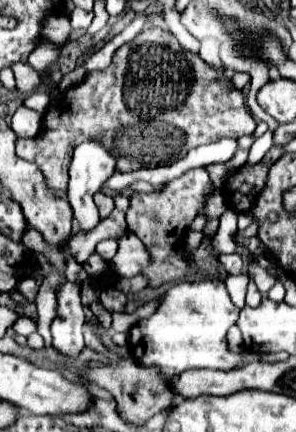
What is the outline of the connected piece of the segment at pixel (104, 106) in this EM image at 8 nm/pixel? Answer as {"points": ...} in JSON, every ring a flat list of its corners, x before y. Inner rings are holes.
{"points":[[161,28,143,30,137,34,131,42,123,44,113,54,113,62,107,70,91,72,81,84,69,88,67,92,59,94,47,108,43,116,45,132,35,138,19,138,17,140,17,156,23,160,31,160,39,166,39,170,45,174,47,184,53,190,65,190,69,176,69,162,71,154,77,148,77,144,85,140,99,140,103,138,105,144,113,144,113,156,117,160,119,172,131,172,145,166,157,166,167,164,183,158,191,148,201,144,211,144,221,138,241,138,255,132,255,120,249,114,245,106,245,98,239,90,233,88,231,78,225,76,223,68,209,66,199,58,199,54,181,52,181,44,177,38],[149,92,177,92,177,108,161,110,157,112,153,108,153,102,149,102]]}

